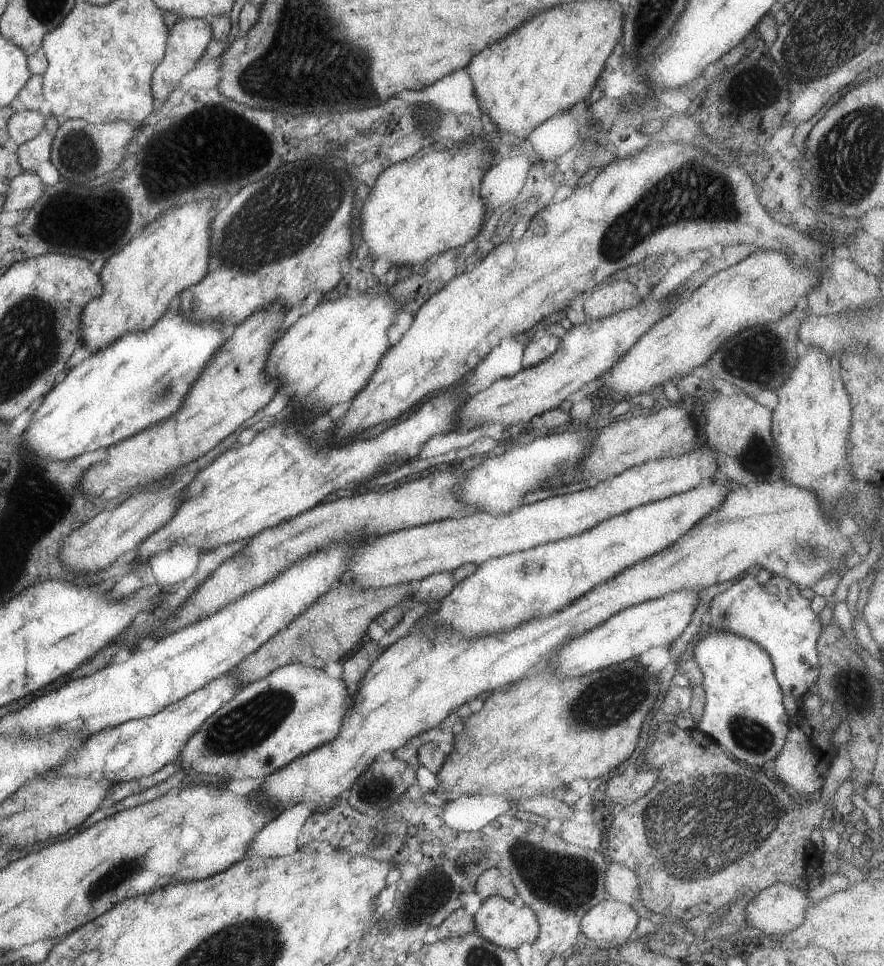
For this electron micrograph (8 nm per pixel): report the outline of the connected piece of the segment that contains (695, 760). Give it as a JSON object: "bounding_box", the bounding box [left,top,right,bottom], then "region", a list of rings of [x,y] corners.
{"bounding_box":[605,719,854,939],"region":[[[674,719],[661,722],[657,728],[655,728],[653,742],[651,742],[649,748],[647,748],[647,753],[642,761],[642,765],[645,769],[656,769],[658,775],[655,784],[649,789],[649,792],[643,794],[643,796],[635,800],[635,802],[625,805],[618,812],[611,813],[610,822],[606,827],[607,839],[605,840],[607,854],[609,855],[608,858],[610,858],[611,862],[621,863],[627,868],[630,868],[637,875],[638,889],[640,892],[639,902],[642,904],[642,907],[640,908],[642,913],[649,914],[650,912],[655,912],[657,914],[663,914],[663,916],[673,916],[679,923],[683,923],[701,913],[714,913],[719,906],[737,898],[736,902],[732,902],[733,904],[730,907],[729,913],[721,918],[721,922],[719,922],[718,926],[709,928],[704,932],[704,935],[708,939],[716,939],[717,937],[725,938],[729,934],[744,934],[744,929],[747,928],[744,906],[746,905],[746,902],[750,901],[750,898],[755,896],[761,889],[768,887],[770,884],[783,883],[807,892],[821,880],[820,871],[817,870],[818,860],[820,859],[821,854],[816,851],[817,849],[815,846],[811,848],[810,843],[808,842],[808,836],[810,830],[813,829],[815,825],[820,825],[829,821],[827,817],[827,808],[830,808],[829,804],[832,795],[836,788],[849,778],[851,770],[854,770],[848,757],[848,740],[836,749],[836,753],[830,762],[826,779],[819,789],[819,793],[813,797],[814,801],[812,802],[811,807],[809,805],[807,807],[799,807],[794,800],[791,800],[789,796],[785,794],[785,791],[782,790],[783,785],[776,779],[773,778],[773,780],[769,780],[759,768],[752,768],[752,766],[743,762],[736,762],[727,751],[717,746],[717,744],[715,744],[715,742],[713,742],[706,734],[699,732],[695,727],[690,729],[680,729],[675,725]]]}

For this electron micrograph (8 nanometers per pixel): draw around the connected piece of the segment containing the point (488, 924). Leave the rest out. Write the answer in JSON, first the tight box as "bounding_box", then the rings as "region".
{"bounding_box":[472,896,538,950],"region":[[[500,896],[483,899],[472,917],[477,934],[504,949],[515,950],[522,942],[531,944],[538,933],[537,917],[527,905],[517,907]]]}

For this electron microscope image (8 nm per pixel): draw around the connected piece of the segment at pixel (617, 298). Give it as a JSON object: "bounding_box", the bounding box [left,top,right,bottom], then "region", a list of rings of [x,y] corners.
{"bounding_box":[582,280,641,320],"region":[[[625,280],[604,281],[583,295],[582,311],[597,320],[613,313],[631,309],[641,301],[636,287]]]}

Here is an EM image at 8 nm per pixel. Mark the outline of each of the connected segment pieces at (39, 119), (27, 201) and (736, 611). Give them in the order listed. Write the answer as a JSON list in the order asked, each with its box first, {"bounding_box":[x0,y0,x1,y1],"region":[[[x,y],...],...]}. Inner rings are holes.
[{"bounding_box":[7,110,46,146],"region":[[[35,110],[15,111],[7,119],[7,134],[19,146],[30,138],[36,137],[45,124],[46,116]]]},{"bounding_box":[5,171,45,211],"region":[[[22,171],[8,180],[9,194],[6,196],[5,211],[31,208],[43,192],[45,178],[40,172]]]},{"bounding_box":[709,568,822,698],"region":[[[755,568],[752,573],[746,573],[743,578],[732,584],[725,591],[718,593],[709,602],[709,627],[725,629],[737,636],[748,638],[758,644],[771,659],[774,675],[782,694],[804,698],[818,673],[817,637],[822,629],[821,622],[811,611],[809,601],[800,595],[799,588],[788,578],[770,573],[764,568]]]}]

